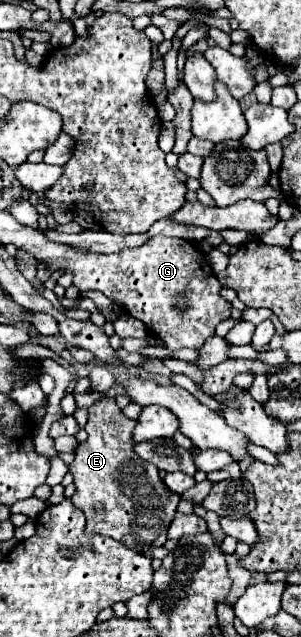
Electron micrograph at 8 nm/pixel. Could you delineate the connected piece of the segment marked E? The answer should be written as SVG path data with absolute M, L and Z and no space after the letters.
M103 397L93 403L85 425L89 437L85 443L77 445L69 473L73 473L73 483L77 487L71 501L85 513L87 531L109 535L129 549L143 553L151 547L165 545L167 529L177 513L177 503L181 497L163 485L155 465L137 457L133 449L135 425L137 421L125 417L115 399Z

